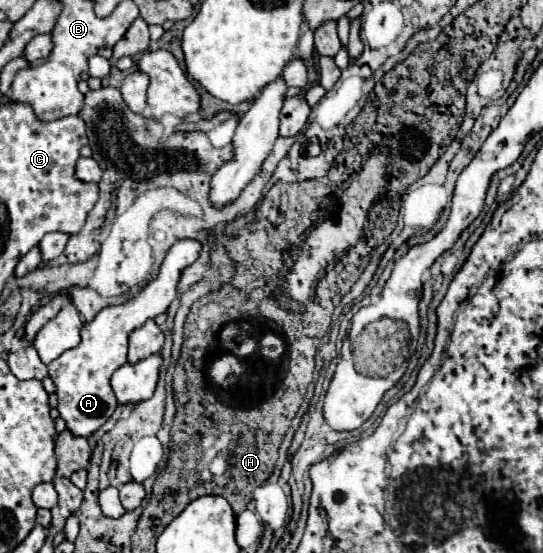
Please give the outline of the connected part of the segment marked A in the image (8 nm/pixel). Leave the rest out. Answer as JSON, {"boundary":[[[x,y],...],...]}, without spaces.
{"boundary":[[[181,239],[173,243],[161,263],[157,277],[151,283],[147,283],[133,299],[121,305],[107,305],[105,309],[101,309],[93,321],[83,325],[81,343],[75,349],[65,351],[59,359],[47,365],[49,377],[57,387],[57,397],[59,397],[57,409],[61,417],[67,421],[69,431],[81,437],[89,437],[113,415],[117,407],[117,399],[109,379],[115,373],[115,369],[127,361],[129,331],[141,327],[147,319],[153,319],[159,313],[167,311],[171,301],[177,297],[177,285],[183,269],[187,269],[191,263],[199,259],[201,249],[203,245],[197,239]]]}

